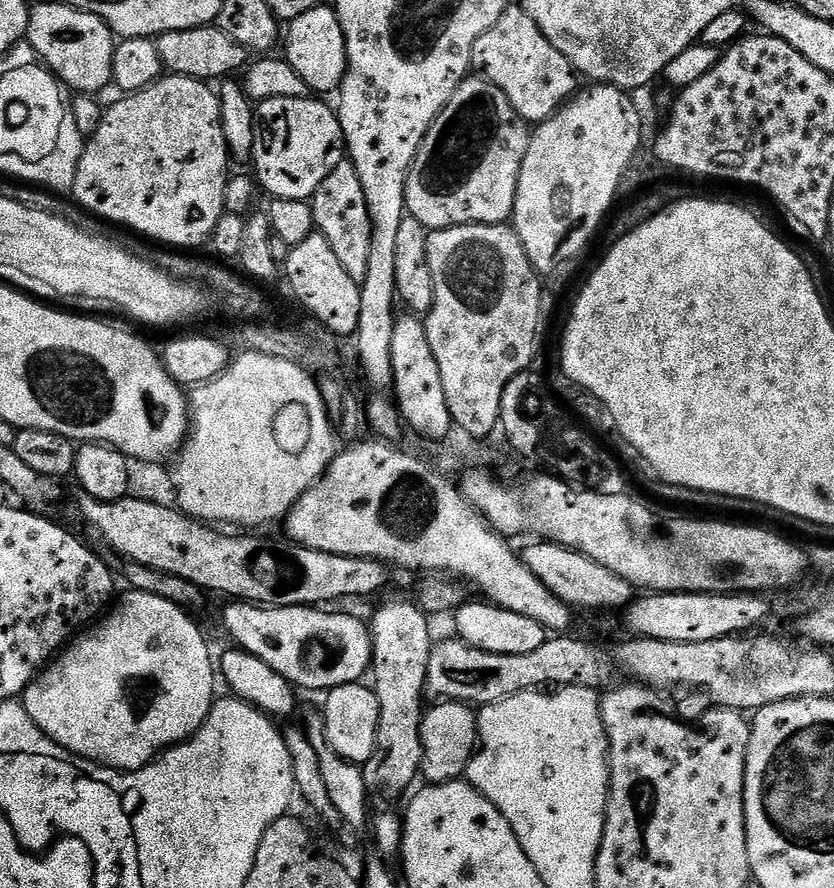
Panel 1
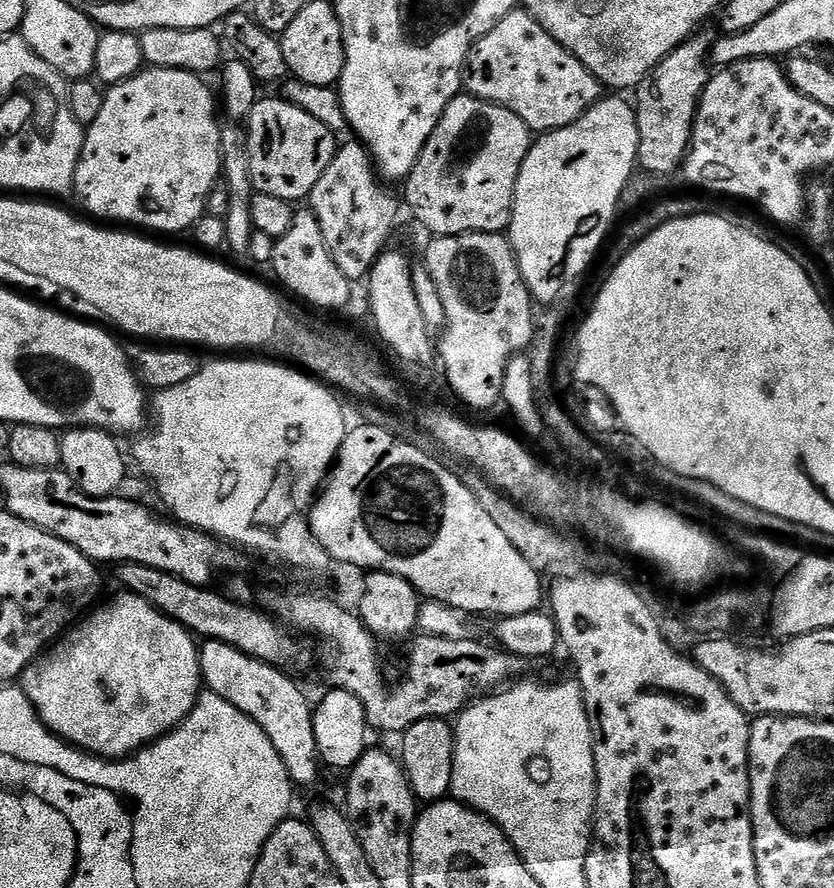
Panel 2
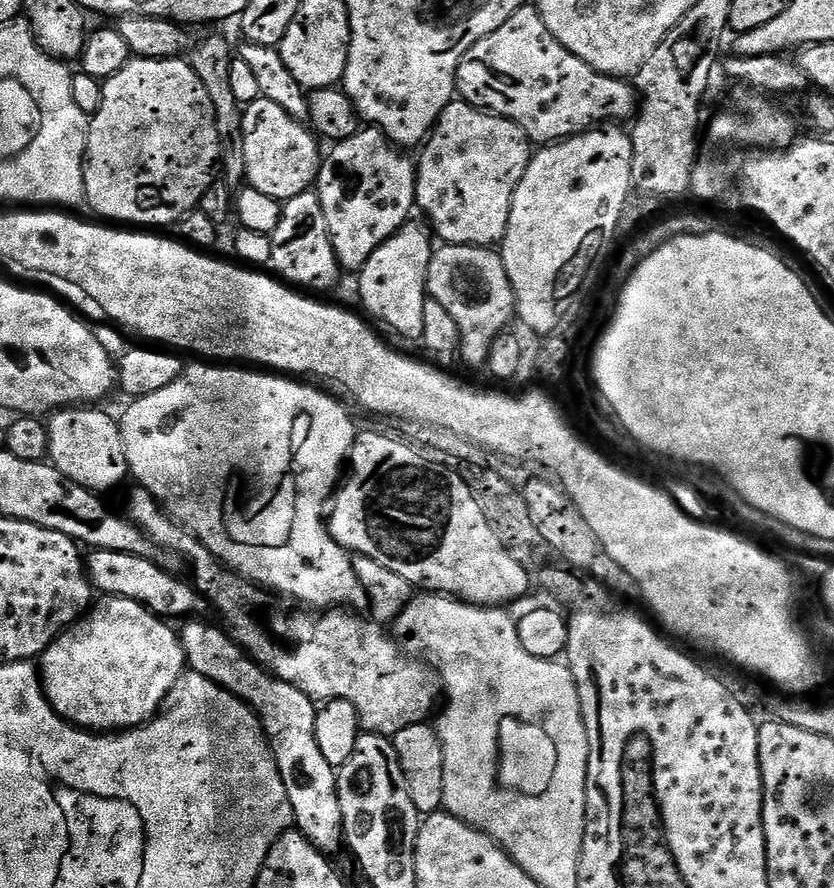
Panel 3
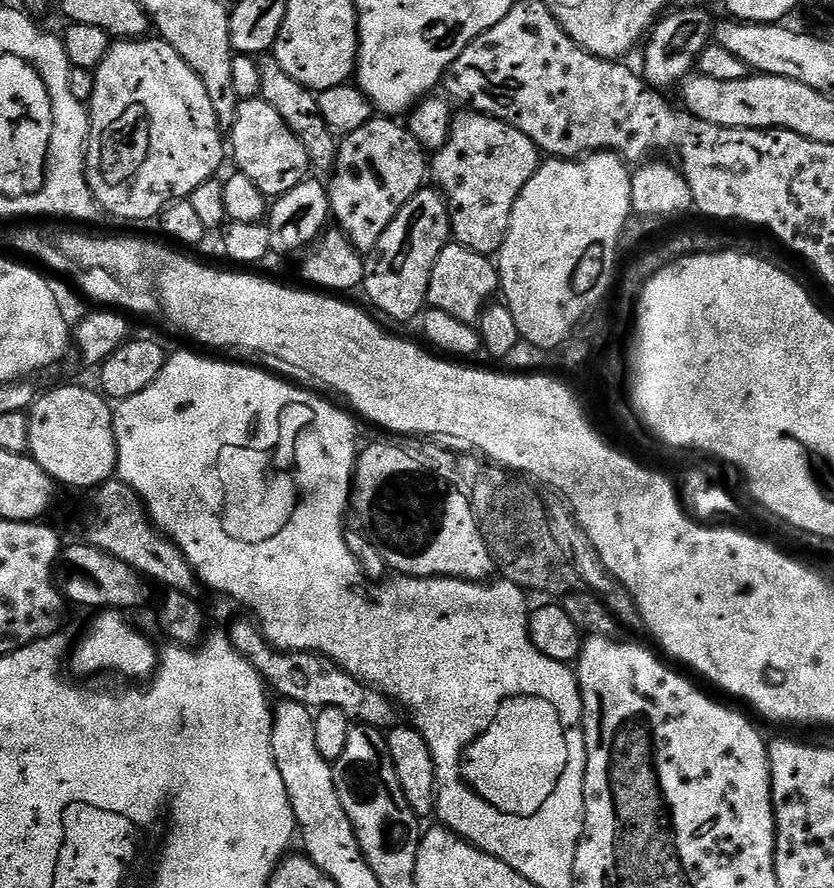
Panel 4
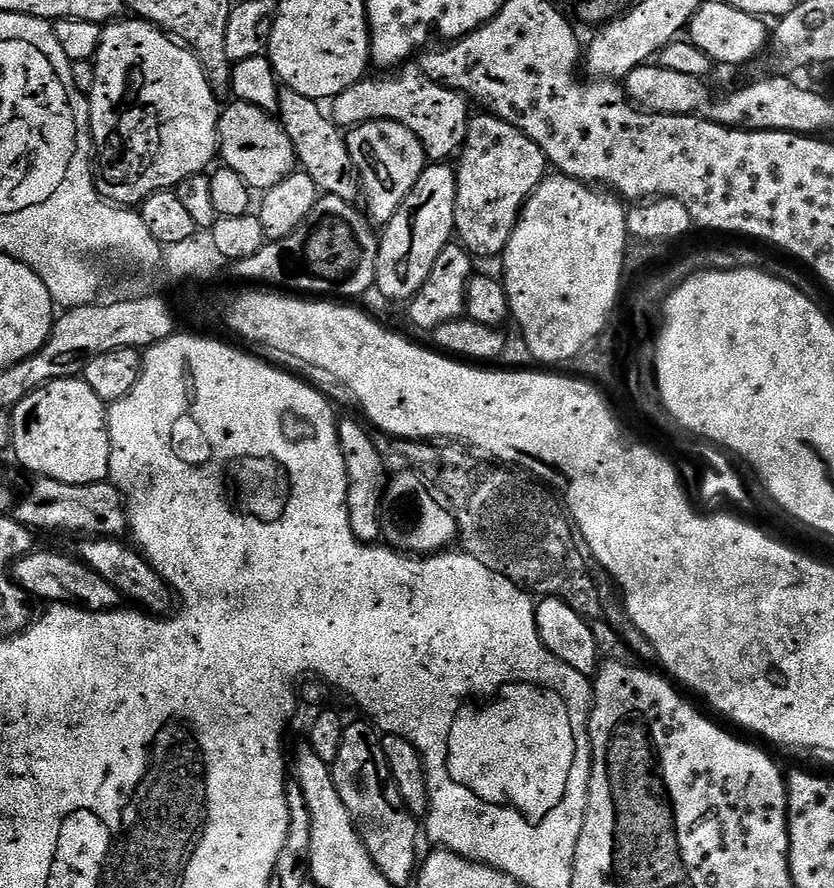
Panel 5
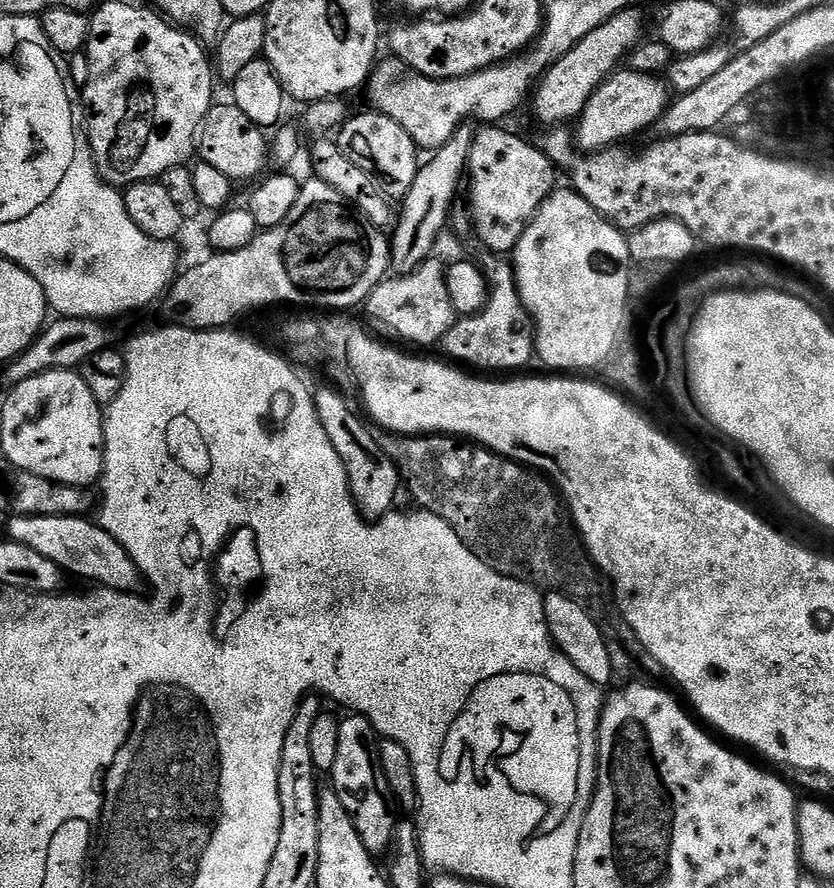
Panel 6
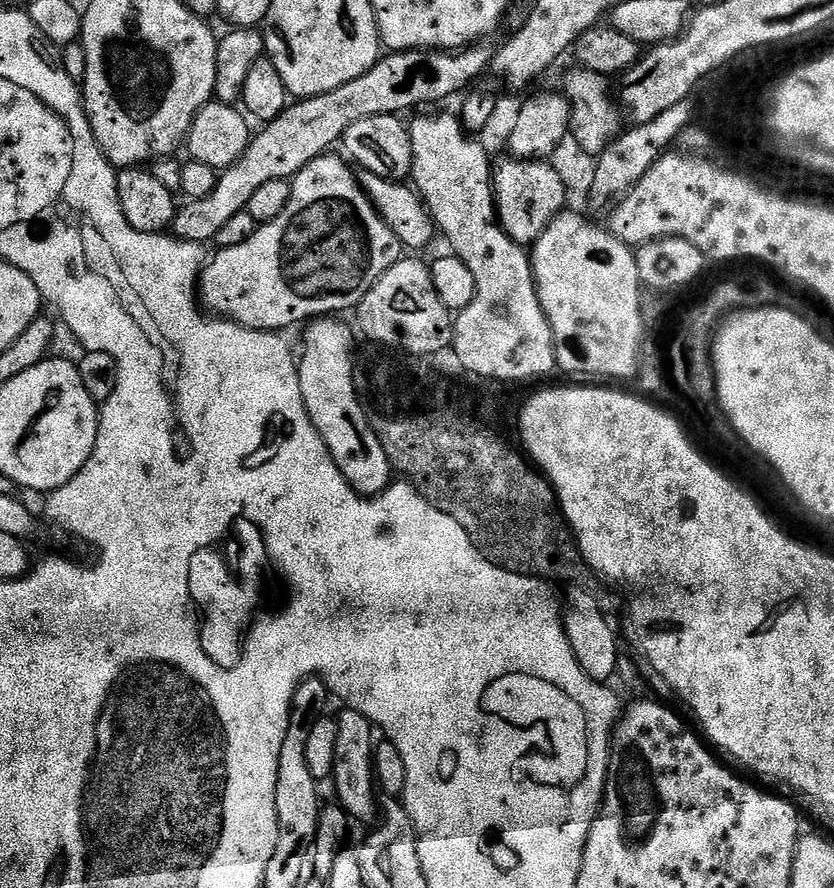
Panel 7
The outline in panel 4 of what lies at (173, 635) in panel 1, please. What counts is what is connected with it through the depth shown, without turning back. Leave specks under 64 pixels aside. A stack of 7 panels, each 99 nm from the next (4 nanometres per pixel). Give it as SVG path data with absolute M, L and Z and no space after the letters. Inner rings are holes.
M104 610L99 613L100 616L88 628L88 633L80 640L80 645L75 645L74 651L70 656L70 668L77 672L80 676L96 676L99 672L121 672L124 676L129 676L129 681L140 682L140 679L151 677L158 667L158 648L155 648L146 637L140 632L135 632L128 625L128 620L123 611L120 610Z

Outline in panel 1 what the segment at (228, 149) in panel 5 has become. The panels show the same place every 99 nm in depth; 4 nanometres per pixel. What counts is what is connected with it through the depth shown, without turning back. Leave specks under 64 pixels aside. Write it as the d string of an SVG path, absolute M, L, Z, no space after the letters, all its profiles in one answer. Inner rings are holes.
M303 96L302 98L270 98L269 100L259 101L255 105L256 121L254 122L254 150L252 151L252 159L250 161L251 167L256 167L254 171L255 179L258 181L259 187L264 188L269 192L269 197L277 200L307 200L311 201L312 195L318 190L318 186L322 186L322 178L326 178L326 174L330 174L330 170L334 170L334 166L338 166L341 160L346 156L346 145L344 142L344 135L342 134L342 126L340 125L340 117L328 104L323 104L323 99L309 98Z

